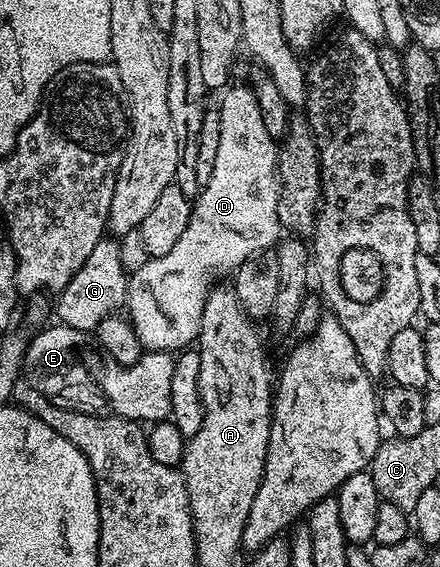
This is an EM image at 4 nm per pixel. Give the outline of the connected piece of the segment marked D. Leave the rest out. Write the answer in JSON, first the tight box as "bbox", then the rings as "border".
{"bbox":[128,88,282,353],"border":[[[231,88],[223,93],[224,101],[218,105],[222,138],[218,138],[218,158],[214,158],[214,171],[210,173],[210,182],[199,189],[200,197],[191,205],[188,225],[182,230],[182,238],[174,242],[173,248],[165,256],[151,257],[141,269],[131,273],[128,281],[130,304],[132,300],[131,323],[138,326],[139,343],[153,352],[175,353],[187,349],[191,345],[188,343],[191,340],[193,343],[200,335],[202,310],[210,291],[208,280],[216,275],[224,276],[228,271],[229,275],[240,268],[242,262],[271,249],[282,236],[278,218],[280,182],[276,171],[277,141],[272,141],[268,133],[259,98],[248,88]]]}

